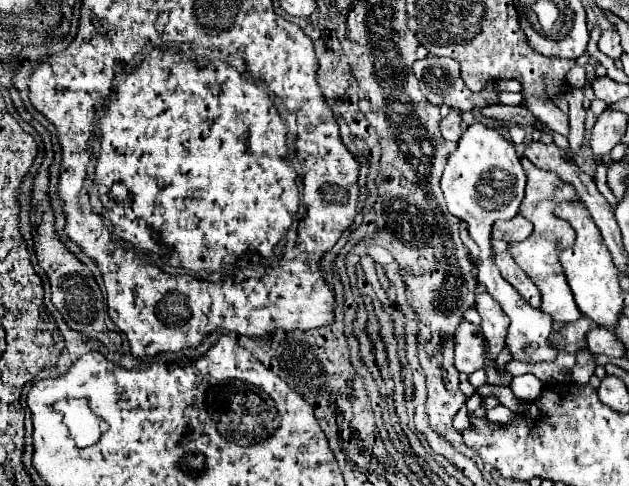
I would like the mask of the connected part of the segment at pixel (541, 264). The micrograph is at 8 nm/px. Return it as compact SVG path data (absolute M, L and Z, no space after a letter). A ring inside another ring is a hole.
M522 157L520 163L522 163L526 177L528 177L526 197L520 205L520 215L532 221L534 231L530 233L530 237L526 241L508 243L508 251L512 253L512 257L520 265L520 269L540 289L540 293L542 293L540 309L544 313L548 313L554 321L564 321L564 323L578 321L578 317L582 317L582 311L578 309L578 305L572 297L570 285L568 285L564 271L562 271L562 263L558 263L558 253L562 253L562 249L570 249L570 245L574 245L574 229L572 229L572 225L568 225L568 221L556 217L556 213L554 213L554 209L562 201L578 201L578 195L576 195L572 185L560 181L558 175L554 175L554 173L548 173L548 171L534 167L526 157Z

